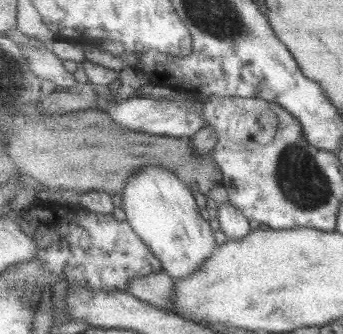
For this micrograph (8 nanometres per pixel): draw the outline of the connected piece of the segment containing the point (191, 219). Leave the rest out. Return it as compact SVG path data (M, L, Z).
M151 164L133 174L126 184L126 191L121 194L128 222L162 262L163 270L175 279L196 274L220 249L215 231L200 214L200 206L196 204L193 193L176 172Z

